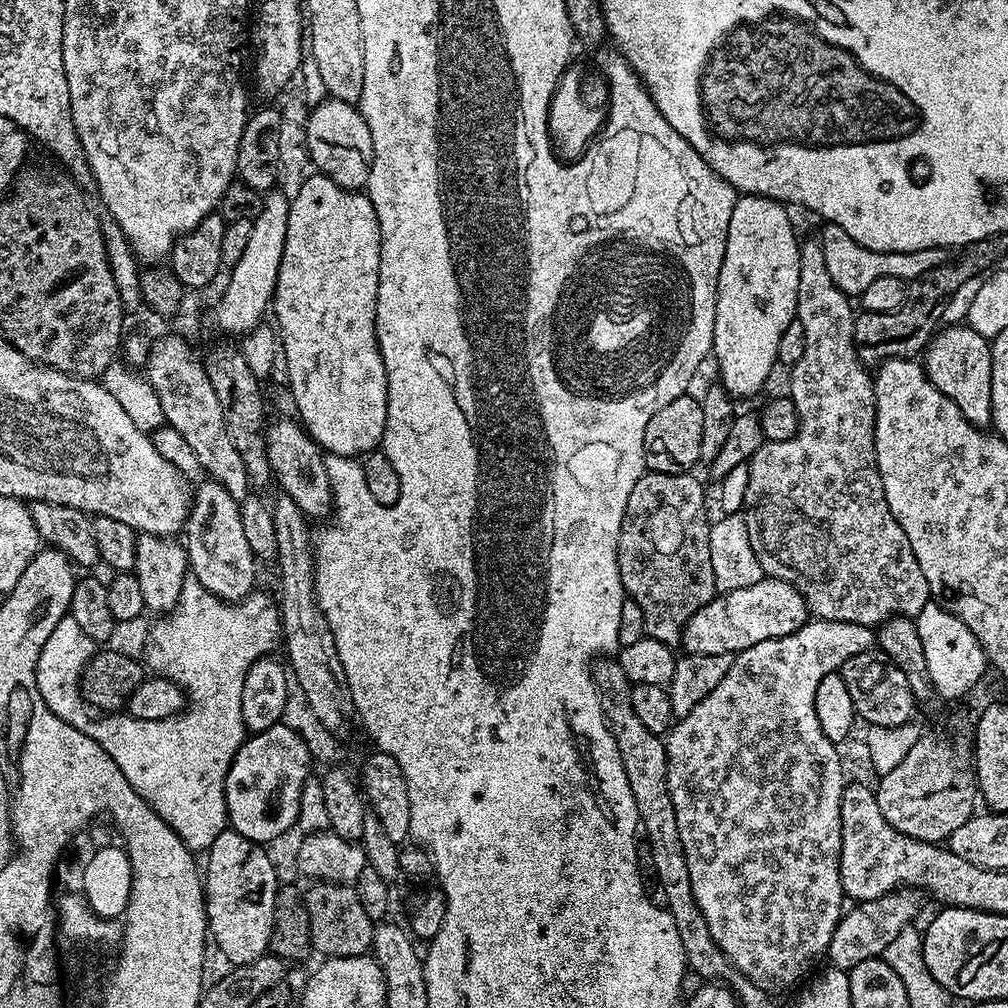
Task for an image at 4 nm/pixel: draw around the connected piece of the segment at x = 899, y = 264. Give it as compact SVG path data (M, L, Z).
M825 223L823 227L824 233L819 233L818 239L822 246L822 255L826 258L826 270L830 270L830 278L833 282L852 298L859 297L860 293L866 290L866 286L870 286L870 282L874 282L874 278L898 278L905 282L911 282L917 280L922 274L933 272L946 260L946 252L943 248L927 248L913 252L871 252L866 246L854 242L854 238L850 238L850 234L846 234L846 230L842 230L842 226Z

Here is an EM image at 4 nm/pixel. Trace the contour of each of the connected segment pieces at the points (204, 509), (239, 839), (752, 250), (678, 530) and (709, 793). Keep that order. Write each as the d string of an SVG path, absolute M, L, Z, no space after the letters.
M233 497L230 500L192 500L184 527L185 536L189 571L212 596L228 603L239 603L252 594L258 561L243 533L239 501Z
M225 830L218 834L206 853L208 872L203 873L204 910L208 913L208 931L211 943L220 947L220 952L229 960L229 965L239 966L254 962L269 951L272 923L275 920L275 898L278 889L276 868L261 845L254 843L242 834Z
M741 195L734 206L734 214L730 214L730 226L728 227L728 237L726 238L726 254L722 258L722 270L718 278L716 287L716 317L714 318L714 338L712 339L712 352L716 364L720 367L719 383L724 385L729 396L739 398L739 396L752 396L768 380L768 375L772 372L772 367L777 367L777 356L779 339L786 326L796 319L796 303L798 302L798 270L800 269L800 240L796 232L792 229L793 217L789 209L781 204L779 200L771 200L765 196Z
M645 471L644 476L634 482L634 490L630 490L618 542L618 570L622 586L631 600L642 606L647 639L669 646L683 641L686 622L718 595L714 566L710 566L710 519L704 513L704 488L694 477L686 472L662 474Z
M809 619L797 632L758 642L758 646L750 646L739 653L733 659L726 678L722 678L722 682L718 682L718 686L714 686L714 690L710 690L710 694L706 694L706 698L702 698L702 702L698 702L688 716L679 717L666 736L670 798L674 802L674 818L678 818L678 834L686 854L686 866L690 866L690 886L694 886L694 898L706 918L706 926L710 926L714 942L718 942L720 949L732 959L732 965L743 976L769 994L777 994L783 988L790 987L795 980L803 981L809 975L808 967L827 953L828 943L846 904L840 881L840 806L846 777L844 764L836 753L839 752L837 745L832 744L830 738L822 734L822 726L818 726L818 714L814 714L814 694L818 694L818 682L822 682L826 674L843 668L854 654L873 651L876 643L877 633L865 624Z

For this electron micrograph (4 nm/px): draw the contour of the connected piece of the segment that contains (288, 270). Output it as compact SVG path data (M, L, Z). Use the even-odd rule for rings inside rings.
M315 174L304 180L289 206L289 232L286 234L285 252L281 269L278 270L274 297L276 308L275 327L278 329L278 344L282 349L282 364L288 367L288 384L292 387L292 400L296 403L295 415L305 432L320 445L325 453L336 458L360 458L381 447L386 430L386 406L388 405L388 375L382 362L380 347L376 341L376 303L378 302L378 270L380 269L380 223L372 205L372 199L360 190L338 186L329 176Z

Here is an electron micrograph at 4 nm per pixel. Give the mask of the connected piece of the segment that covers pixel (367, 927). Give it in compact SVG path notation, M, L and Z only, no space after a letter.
M312 882L303 893L306 910L310 916L310 938L312 947L321 952L321 957L350 958L365 955L372 947L374 922L362 910L362 902L358 902L358 894L351 884L330 884Z

